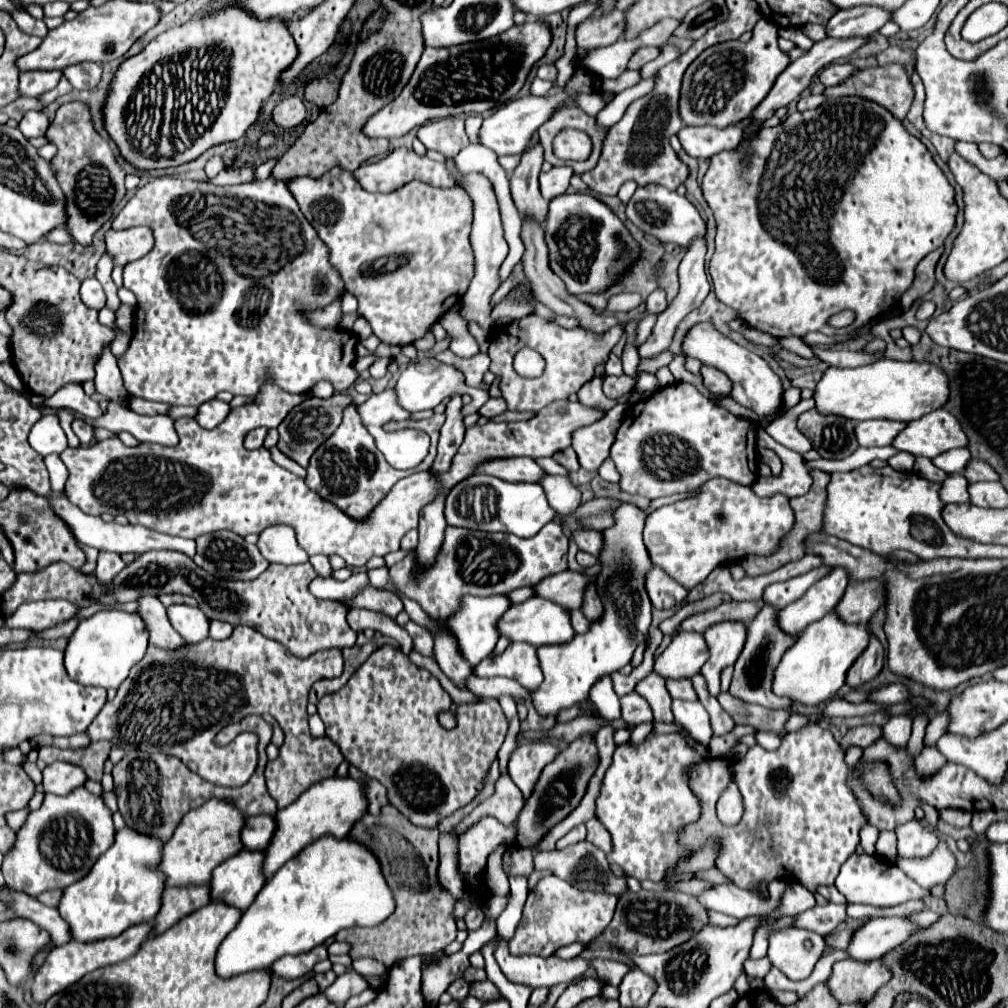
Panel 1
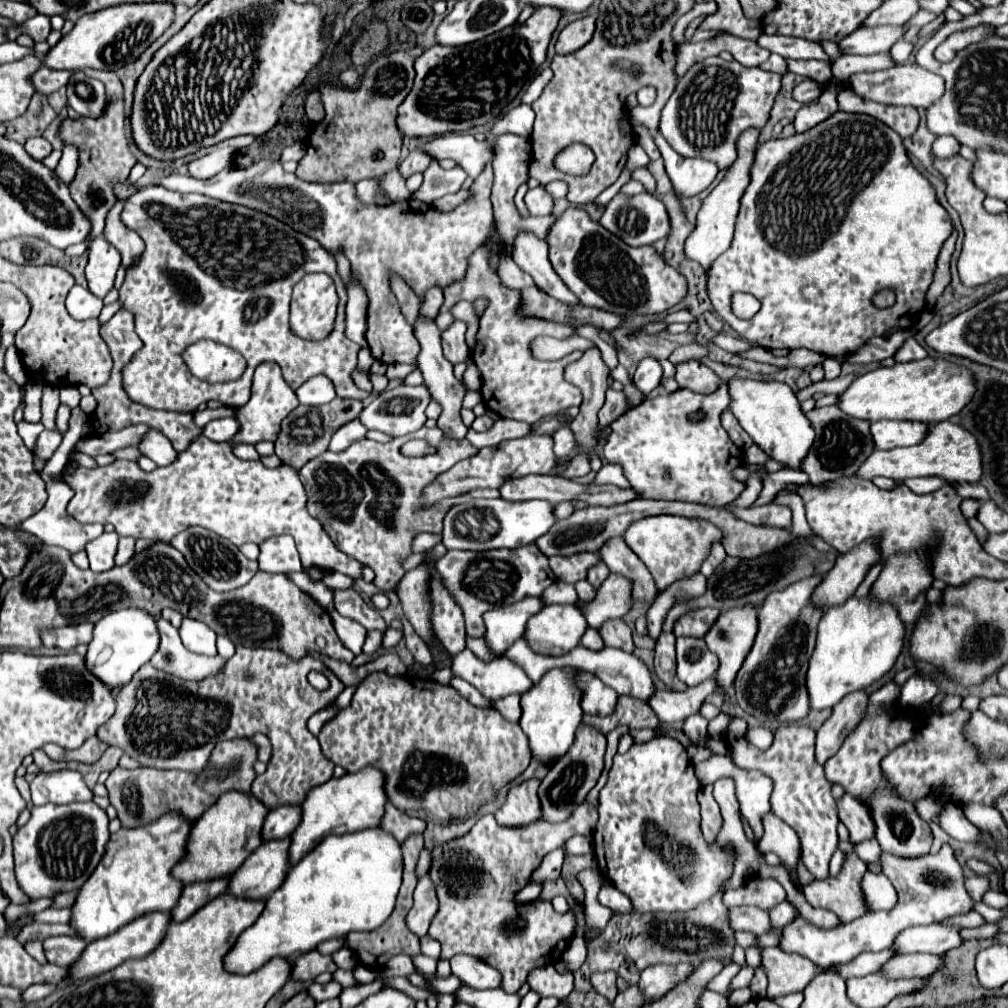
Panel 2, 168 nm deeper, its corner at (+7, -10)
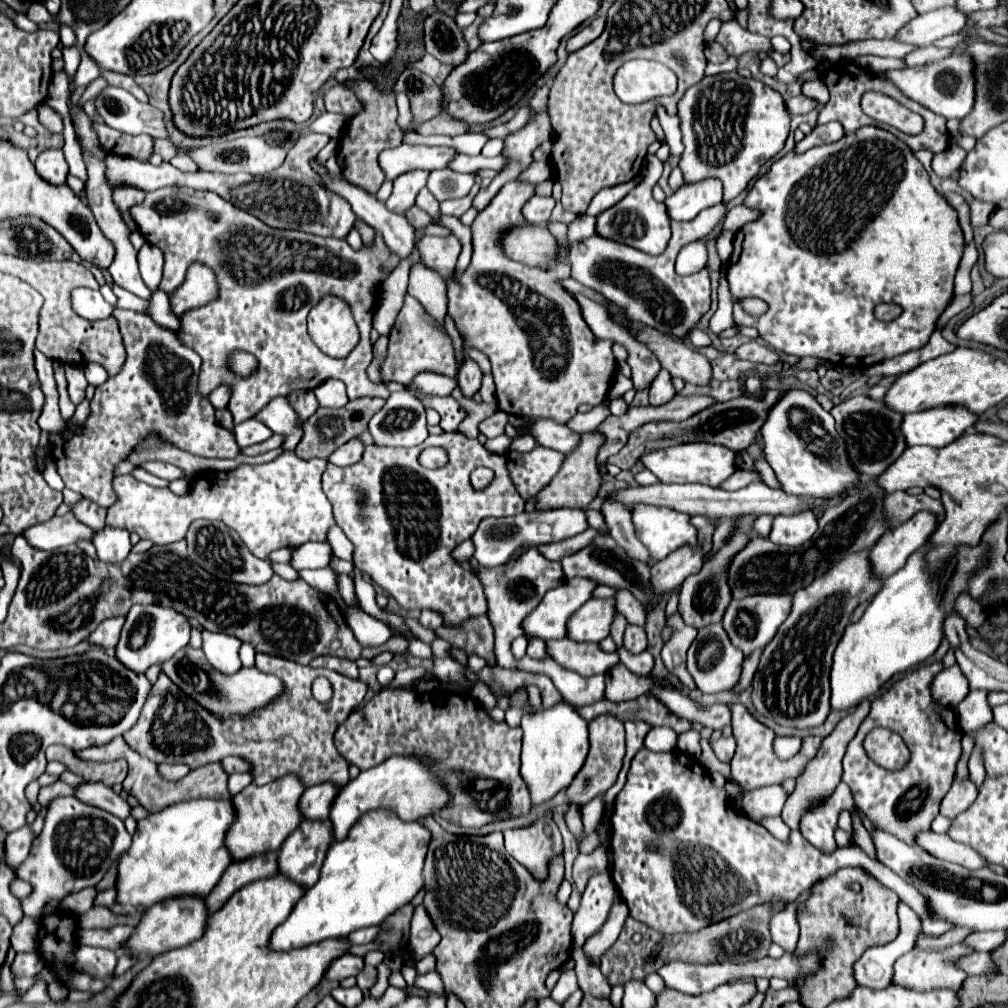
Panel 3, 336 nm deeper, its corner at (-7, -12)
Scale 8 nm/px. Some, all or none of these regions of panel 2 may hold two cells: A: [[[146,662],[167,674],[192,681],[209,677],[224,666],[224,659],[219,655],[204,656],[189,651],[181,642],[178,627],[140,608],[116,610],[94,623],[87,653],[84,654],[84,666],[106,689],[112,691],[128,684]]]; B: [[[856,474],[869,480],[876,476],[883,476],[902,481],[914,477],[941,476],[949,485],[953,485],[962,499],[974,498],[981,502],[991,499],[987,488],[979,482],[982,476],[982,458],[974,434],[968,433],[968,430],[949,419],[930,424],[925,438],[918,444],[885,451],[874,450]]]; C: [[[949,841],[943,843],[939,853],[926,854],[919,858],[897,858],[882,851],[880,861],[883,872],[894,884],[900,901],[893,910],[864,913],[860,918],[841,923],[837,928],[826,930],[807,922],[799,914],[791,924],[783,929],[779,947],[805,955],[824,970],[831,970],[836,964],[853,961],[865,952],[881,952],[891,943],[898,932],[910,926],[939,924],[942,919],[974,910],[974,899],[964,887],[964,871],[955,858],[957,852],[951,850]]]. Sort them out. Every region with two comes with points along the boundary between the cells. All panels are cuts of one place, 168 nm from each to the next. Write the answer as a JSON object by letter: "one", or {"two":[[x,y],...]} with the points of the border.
{"A":{"two":[[156,618],[155,625],[159,641],[150,661]]},"B":{"two":[[979,482],[957,481],[952,484]]},"C":"one"}

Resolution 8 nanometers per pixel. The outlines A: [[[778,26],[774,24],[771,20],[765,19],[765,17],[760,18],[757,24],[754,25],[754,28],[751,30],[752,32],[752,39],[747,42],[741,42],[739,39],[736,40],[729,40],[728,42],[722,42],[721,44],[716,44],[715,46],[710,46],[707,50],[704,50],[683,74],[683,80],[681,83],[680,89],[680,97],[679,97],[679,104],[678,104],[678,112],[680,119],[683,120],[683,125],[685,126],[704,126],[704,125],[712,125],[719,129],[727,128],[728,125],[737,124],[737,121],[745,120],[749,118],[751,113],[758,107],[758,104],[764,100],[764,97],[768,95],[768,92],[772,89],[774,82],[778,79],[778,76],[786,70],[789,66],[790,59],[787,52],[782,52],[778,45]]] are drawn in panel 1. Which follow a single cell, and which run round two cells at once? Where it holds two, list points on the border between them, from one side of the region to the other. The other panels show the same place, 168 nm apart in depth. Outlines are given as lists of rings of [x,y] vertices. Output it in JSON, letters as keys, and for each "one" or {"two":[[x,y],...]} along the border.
{"A":"one"}

